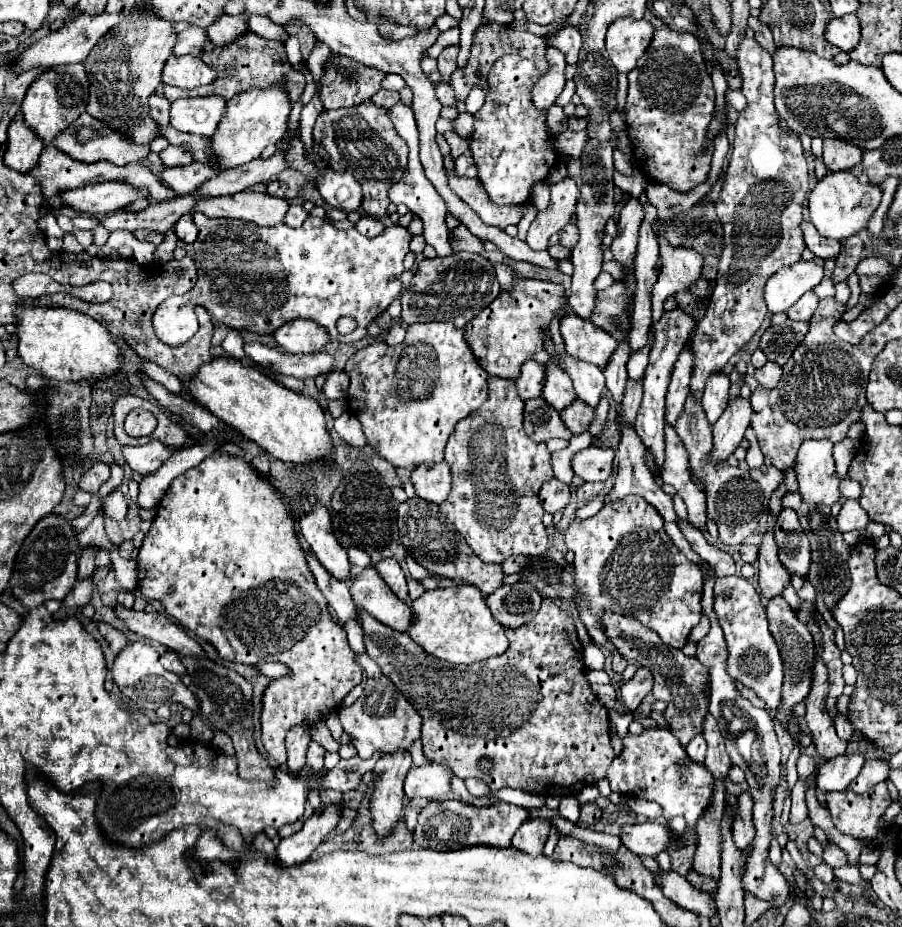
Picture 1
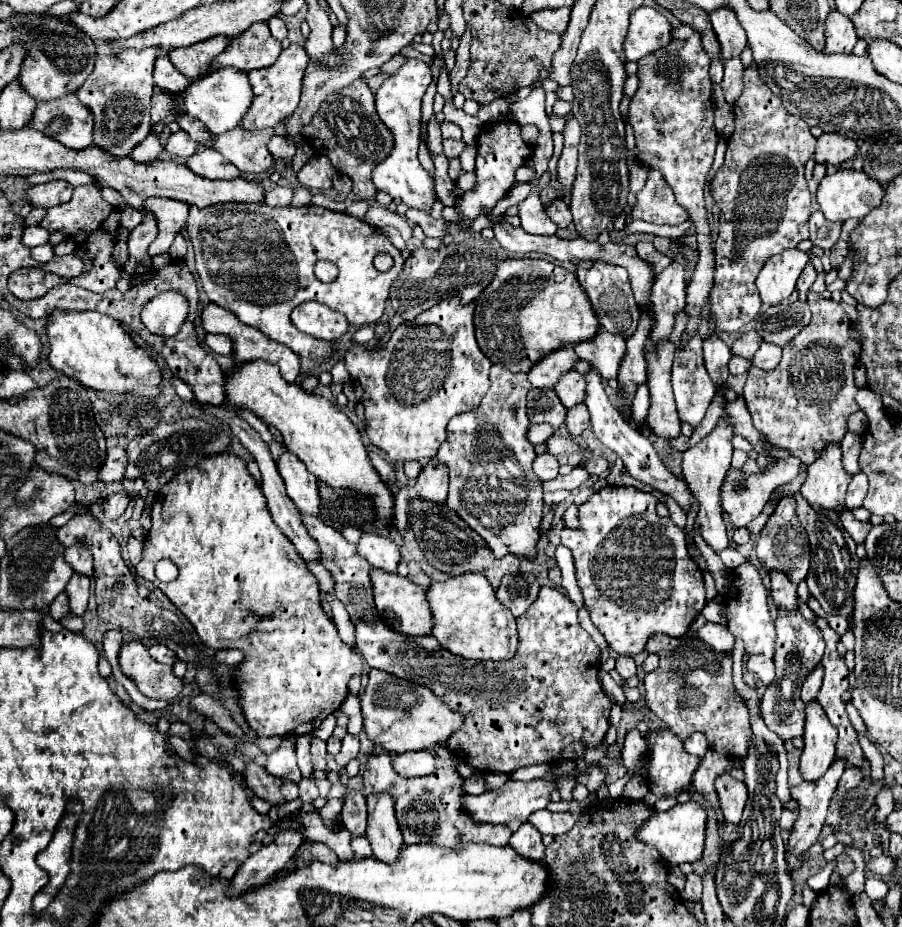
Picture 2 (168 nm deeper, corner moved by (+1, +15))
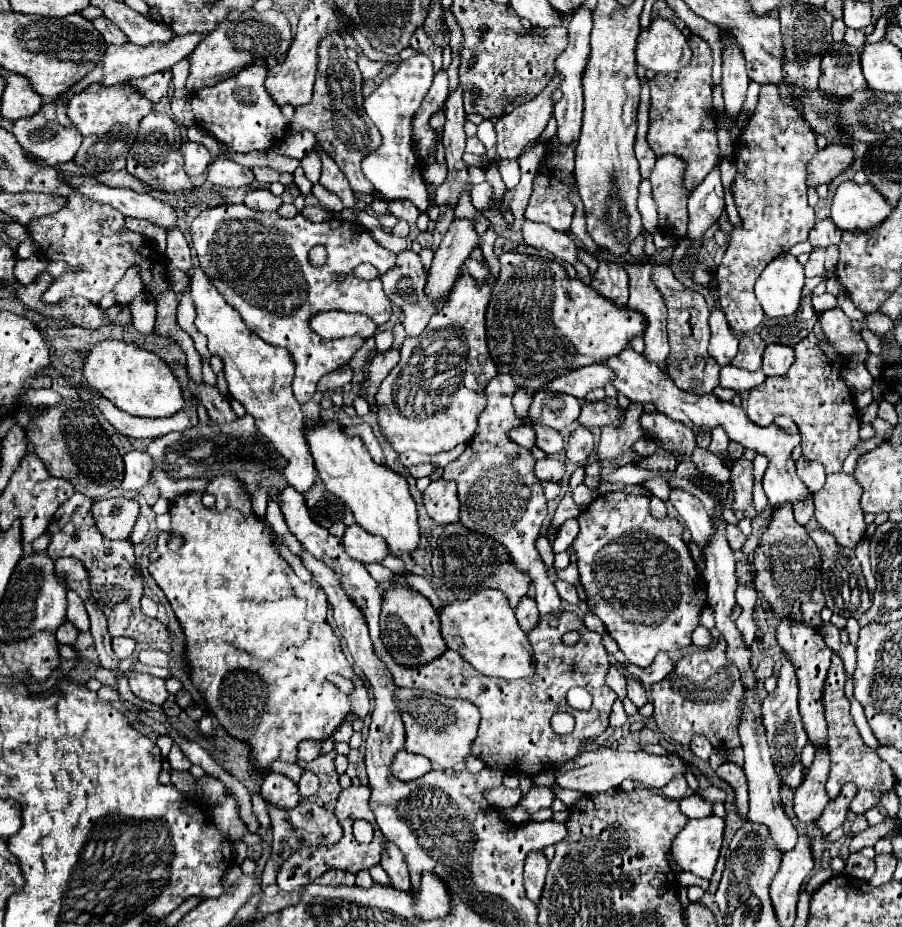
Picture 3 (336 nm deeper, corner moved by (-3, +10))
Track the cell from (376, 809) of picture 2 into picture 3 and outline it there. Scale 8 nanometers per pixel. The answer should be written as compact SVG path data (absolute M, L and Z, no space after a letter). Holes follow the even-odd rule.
M392 841L384 843L380 865L388 873L392 885L396 889L410 889L410 875L408 875L408 869L406 869L404 855L400 853L400 849Z

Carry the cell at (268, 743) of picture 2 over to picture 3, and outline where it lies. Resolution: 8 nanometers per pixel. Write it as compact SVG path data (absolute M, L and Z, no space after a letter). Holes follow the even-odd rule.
M302 741L298 745L298 761L312 761L318 757L318 741Z

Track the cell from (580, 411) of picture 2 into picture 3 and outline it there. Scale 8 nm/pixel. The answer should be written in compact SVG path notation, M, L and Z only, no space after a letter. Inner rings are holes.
M578 425L570 437L568 437L568 443L566 443L566 457L572 461L572 463L584 463L590 455L590 451L594 449L594 437L592 437L592 431L584 425Z

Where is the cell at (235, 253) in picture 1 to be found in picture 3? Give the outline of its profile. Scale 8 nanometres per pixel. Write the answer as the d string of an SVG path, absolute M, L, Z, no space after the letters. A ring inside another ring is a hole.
M218 205L212 209L204 209L190 227L192 233L192 243L194 249L198 253L198 261L200 261L200 269L208 275L210 283L222 293L222 297L226 299L228 305L232 305L242 321L246 323L246 327L250 331L254 331L258 337L262 337L266 343L270 345L280 345L286 347L290 351L290 355L296 361L296 375L294 375L294 397L298 399L298 403L308 401L314 391L318 381L328 375L330 371L336 371L344 365L350 363L350 359L356 355L356 351L362 347L362 339L360 337L352 337L352 339L338 339L338 341L328 341L318 337L316 333L312 333L308 329L308 319L318 313L318 311L330 311L330 309L338 309L338 311L354 311L354 313L364 313L368 317L372 317L372 321L376 325L384 325L390 319L390 301L382 291L382 281L380 279L372 279L372 281L362 281L352 277L352 269L358 267L360 263L370 263L378 269L380 275L384 275L388 269L392 269L396 265L396 255L388 249L384 249L382 245L378 245L372 237L372 233L352 221L342 221L342 219L328 219L322 223L314 223L302 215L296 215L292 219L282 217L278 211L272 213L264 213L264 211L256 211L242 205ZM322 245L328 253L328 261L324 267L312 267L308 253L312 247ZM338 273L344 273L346 279L334 281L334 277Z

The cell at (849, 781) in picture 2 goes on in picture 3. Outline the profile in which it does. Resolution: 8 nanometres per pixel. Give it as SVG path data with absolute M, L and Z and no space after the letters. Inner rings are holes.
M846 783L846 785L842 787L842 791L838 793L838 797L832 799L832 801L826 805L824 813L822 813L820 819L818 819L818 829L820 829L822 833L830 833L832 829L836 829L836 827L840 827L840 825L844 823L846 813L848 813L848 809L850 809L850 803L852 803L854 795L856 795L856 785L854 785L854 783Z

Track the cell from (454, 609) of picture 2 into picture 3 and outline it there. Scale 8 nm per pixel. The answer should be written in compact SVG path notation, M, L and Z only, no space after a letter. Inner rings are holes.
M482 589L480 593L474 593L468 601L456 599L440 607L438 613L442 623L440 631L448 649L458 651L482 675L502 679L520 679L532 675L532 647L526 633L518 627L514 611L504 593L496 589Z

